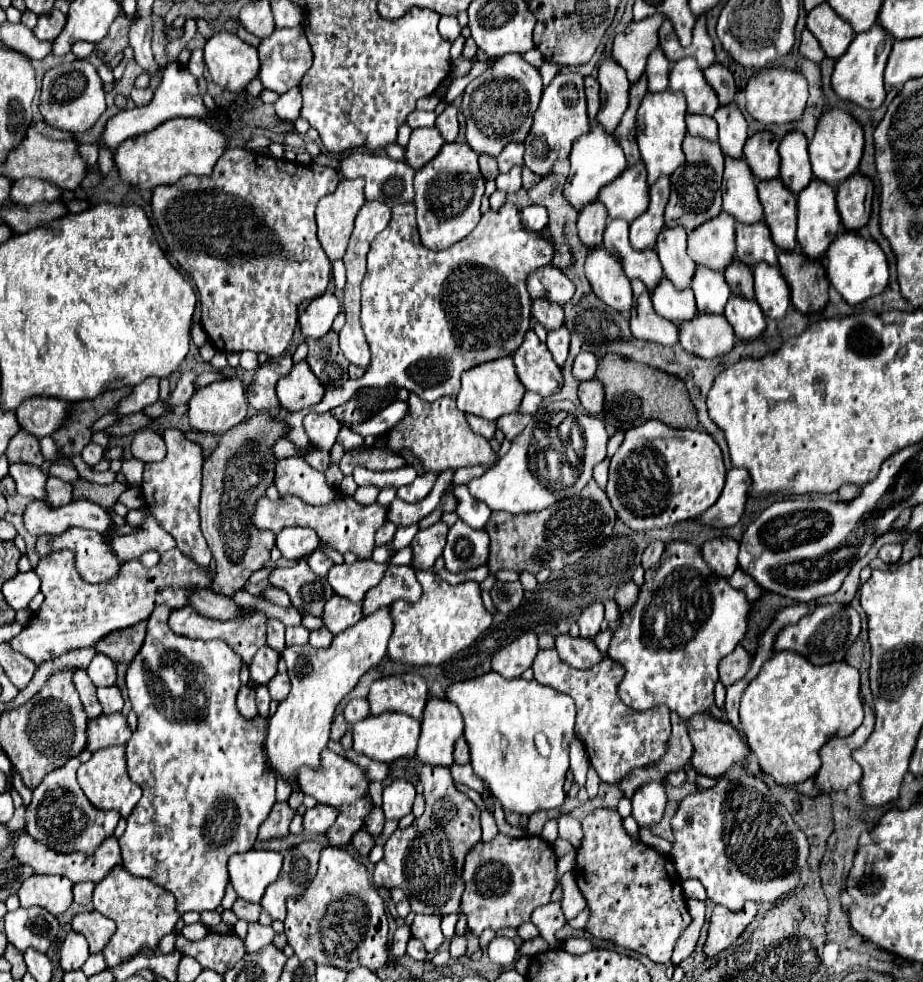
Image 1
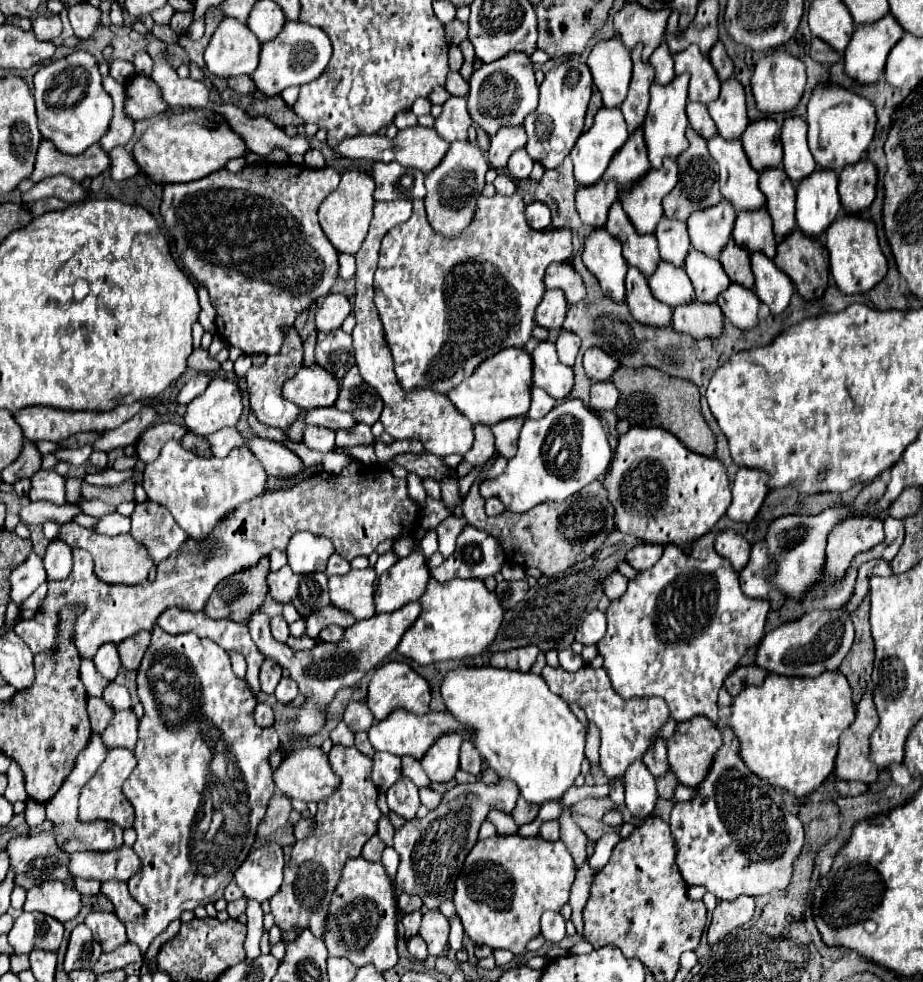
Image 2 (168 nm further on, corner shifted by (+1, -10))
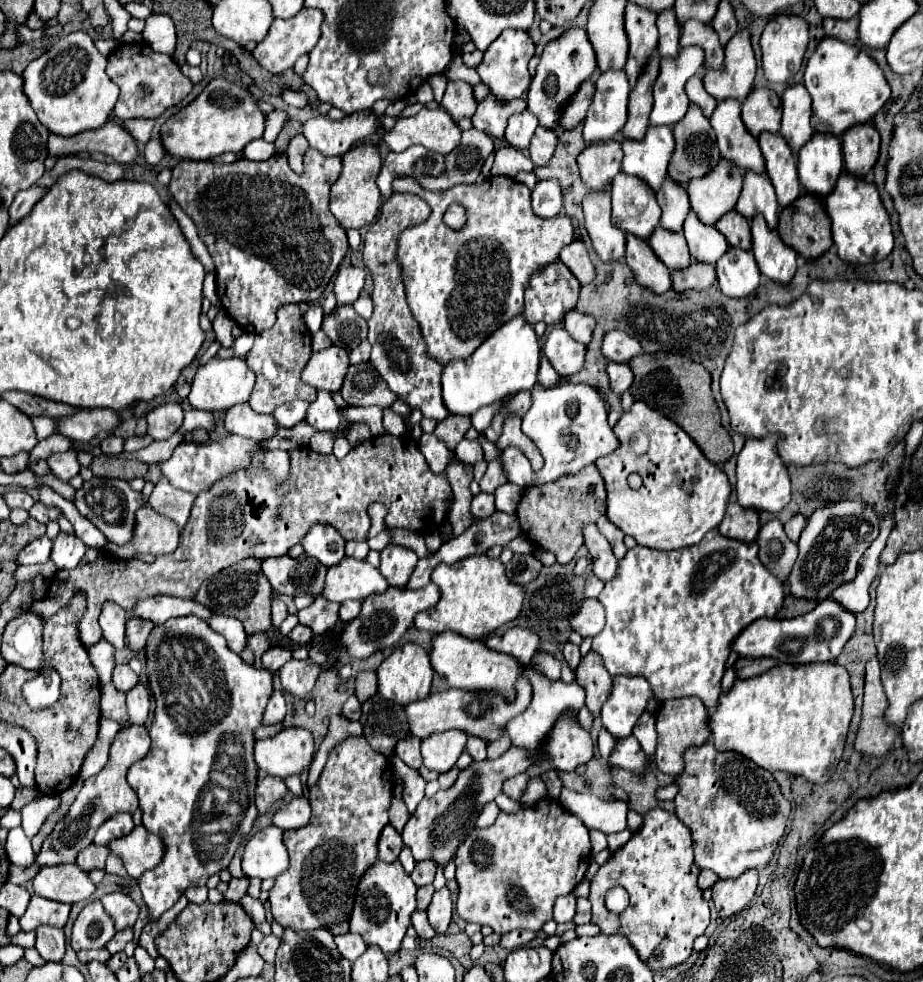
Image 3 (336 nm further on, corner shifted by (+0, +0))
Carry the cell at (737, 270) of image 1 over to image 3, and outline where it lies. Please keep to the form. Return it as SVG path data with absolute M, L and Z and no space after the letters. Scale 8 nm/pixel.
M736 209L728 211L720 221L716 221L716 229L728 239L732 247L750 249L752 247L752 235L750 235L750 223L746 217L740 217Z

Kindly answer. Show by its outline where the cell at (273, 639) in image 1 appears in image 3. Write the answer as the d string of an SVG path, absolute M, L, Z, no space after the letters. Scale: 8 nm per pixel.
M278 597L272 599L272 621L274 621L274 627L278 627L284 619L286 619L286 605L284 601L280 601Z

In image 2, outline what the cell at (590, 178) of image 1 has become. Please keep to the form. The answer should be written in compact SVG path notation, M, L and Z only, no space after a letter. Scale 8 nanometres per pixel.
M607 107L599 109L599 113L595 115L593 127L577 139L577 143L571 151L577 187L583 189L583 187L593 187L595 183L599 183L599 179L603 177L605 169L609 167L615 151L619 151L619 147L623 147L623 143L627 139L629 139L629 135L627 135L627 125L625 125L625 119L621 115L621 109L607 109Z

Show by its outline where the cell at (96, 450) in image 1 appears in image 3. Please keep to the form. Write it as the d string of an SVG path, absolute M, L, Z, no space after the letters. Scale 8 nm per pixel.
M112 435L112 437L104 439L100 447L102 447L102 451L104 451L106 455L120 455L120 453L124 451L124 439Z

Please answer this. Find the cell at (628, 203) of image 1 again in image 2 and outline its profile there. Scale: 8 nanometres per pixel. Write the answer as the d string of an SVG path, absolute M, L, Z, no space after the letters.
M639 129L615 153L615 157L611 159L603 179L605 181L615 181L615 185L617 185L617 189L621 193L627 187L635 185L639 179L643 179L643 175L647 175L649 169L651 169L651 165L649 165L649 159L647 159L643 131Z

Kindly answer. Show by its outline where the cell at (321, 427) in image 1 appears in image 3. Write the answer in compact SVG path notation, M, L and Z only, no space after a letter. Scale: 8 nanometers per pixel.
M320 389L316 401L310 403L306 421L318 431L334 431L340 425L340 413L332 399L332 393Z

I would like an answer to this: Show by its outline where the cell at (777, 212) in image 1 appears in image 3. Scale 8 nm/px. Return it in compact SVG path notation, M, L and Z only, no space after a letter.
M764 133L764 137L758 137L758 141L766 159L766 173L778 195L778 203L780 207L790 205L802 193L794 151L780 133L776 133L776 137L768 137L768 133Z

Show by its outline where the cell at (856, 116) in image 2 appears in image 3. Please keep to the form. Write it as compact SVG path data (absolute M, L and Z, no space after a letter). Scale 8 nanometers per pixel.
M822 37L808 57L804 85L812 95L812 129L842 135L858 123L870 123L876 111L888 101L890 85L878 63L856 45Z

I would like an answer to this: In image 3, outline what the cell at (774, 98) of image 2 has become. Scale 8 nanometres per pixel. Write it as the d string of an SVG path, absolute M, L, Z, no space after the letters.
M778 13L766 23L764 33L760 37L760 47L762 47L762 67L768 81L786 83L792 77L792 73L800 69L808 45L808 27L810 25L806 19L798 15L784 15L784 13Z

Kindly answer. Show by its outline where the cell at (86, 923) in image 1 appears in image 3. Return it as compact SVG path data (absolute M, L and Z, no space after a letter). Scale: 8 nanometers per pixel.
M116 891L116 893L104 895L100 901L102 901L104 909L110 913L118 931L126 929L126 927L132 927L136 923L140 907L138 907L136 901L132 901L130 895L126 895L122 891Z

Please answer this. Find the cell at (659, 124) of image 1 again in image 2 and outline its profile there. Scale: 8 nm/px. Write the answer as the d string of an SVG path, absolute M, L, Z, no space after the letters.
M689 75L675 77L669 85L651 85L651 101L649 101L649 111L643 123L643 137L645 145L649 151L649 161L653 169L659 169L663 165L663 159L671 157L677 159L681 153L687 151L689 143L685 139L685 129L687 129L687 115L685 115L685 105L687 105L687 83Z

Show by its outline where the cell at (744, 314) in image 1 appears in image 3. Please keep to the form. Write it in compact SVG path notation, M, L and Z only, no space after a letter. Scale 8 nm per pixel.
M732 249L716 263L716 277L720 291L728 297L746 297L760 283L760 269L752 257L752 251Z

